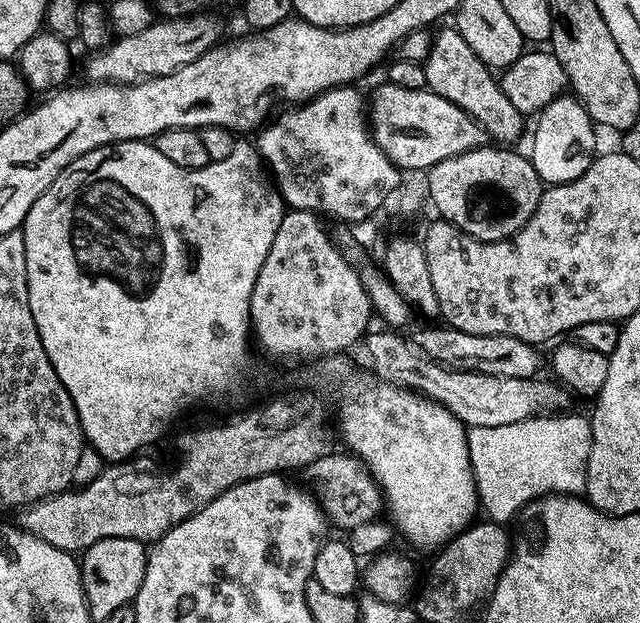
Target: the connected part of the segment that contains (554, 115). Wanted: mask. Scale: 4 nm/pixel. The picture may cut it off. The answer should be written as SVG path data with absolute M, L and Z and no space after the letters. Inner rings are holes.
M573 95L554 99L536 118L537 130L533 133L531 160L535 171L546 186L566 185L583 175L591 167L597 149L595 122L589 117L585 106Z

